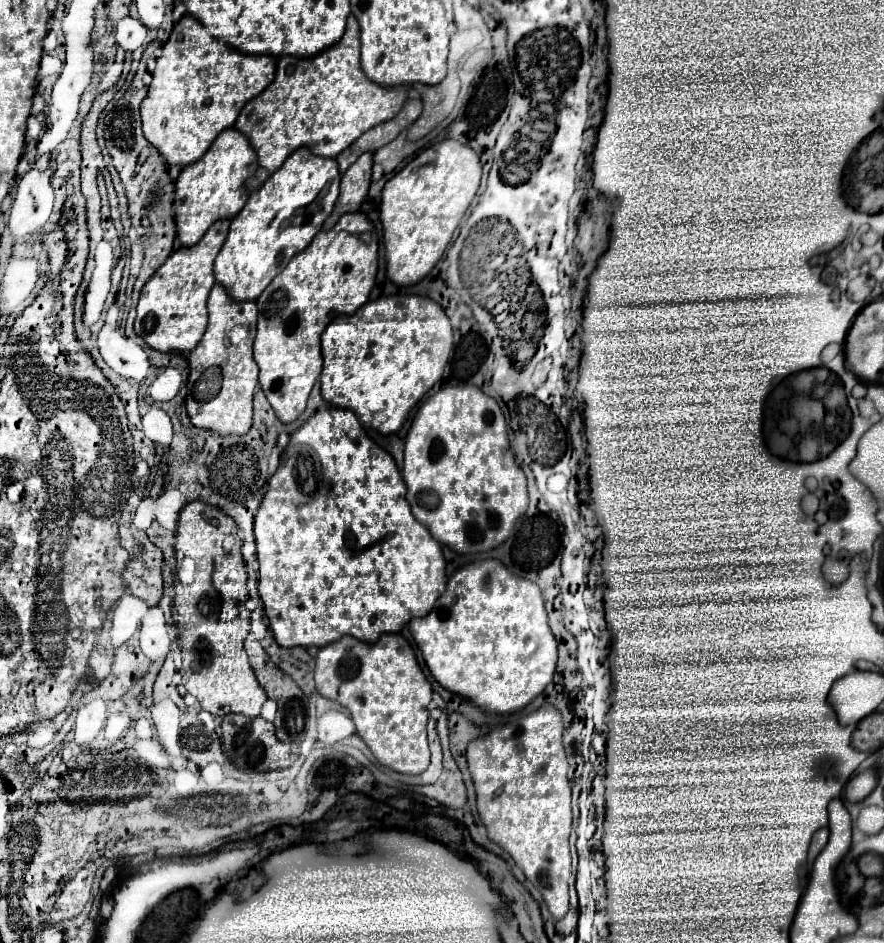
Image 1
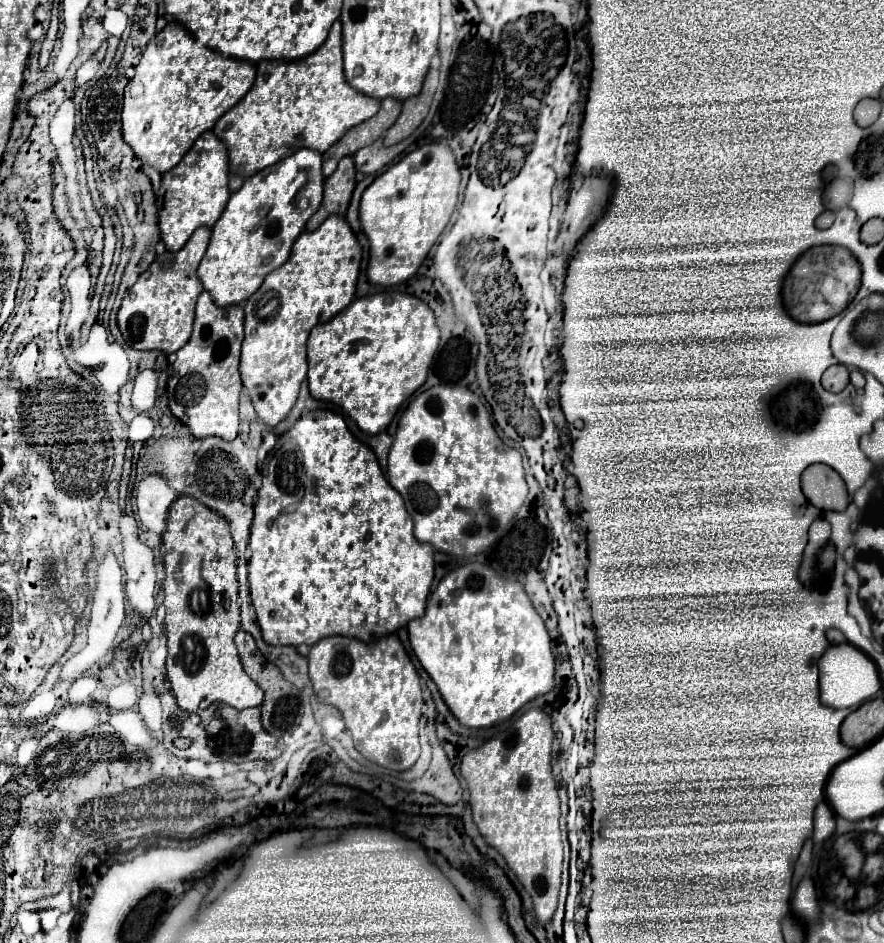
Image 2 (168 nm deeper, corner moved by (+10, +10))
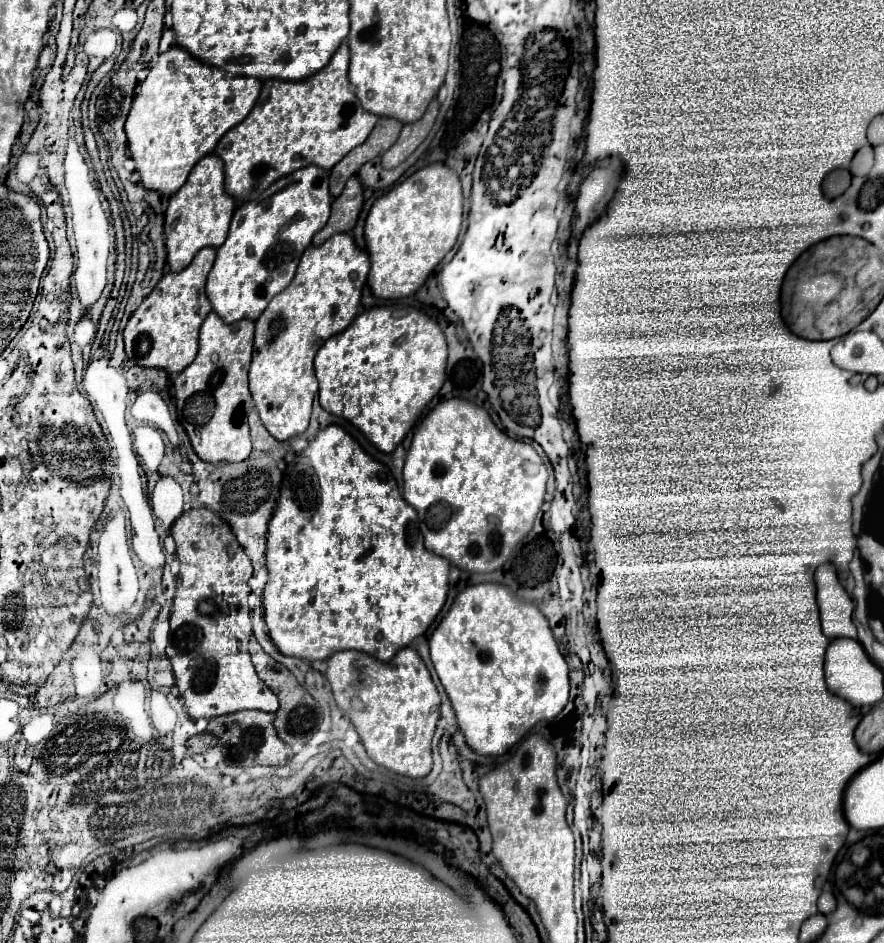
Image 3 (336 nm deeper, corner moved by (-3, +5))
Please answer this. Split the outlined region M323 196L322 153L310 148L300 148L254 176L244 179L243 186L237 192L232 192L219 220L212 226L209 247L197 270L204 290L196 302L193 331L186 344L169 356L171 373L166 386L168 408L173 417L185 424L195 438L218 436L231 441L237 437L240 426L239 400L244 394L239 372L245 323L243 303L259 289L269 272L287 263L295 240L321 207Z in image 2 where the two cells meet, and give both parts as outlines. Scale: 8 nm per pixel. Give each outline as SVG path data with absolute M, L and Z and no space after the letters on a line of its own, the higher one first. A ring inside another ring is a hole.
M310 148L293 151L272 166L244 179L243 186L237 192L232 192L219 220L212 226L209 247L197 270L203 288L209 291L215 304L220 307L243 304L259 289L269 272L286 264L295 240L321 207L323 196L322 153Z
M203 290L195 307L193 331L189 340L169 356L170 375L166 389L169 409L195 438L218 436L234 440L240 426L239 400L244 394L240 368L240 353L244 337L243 304L220 307Z

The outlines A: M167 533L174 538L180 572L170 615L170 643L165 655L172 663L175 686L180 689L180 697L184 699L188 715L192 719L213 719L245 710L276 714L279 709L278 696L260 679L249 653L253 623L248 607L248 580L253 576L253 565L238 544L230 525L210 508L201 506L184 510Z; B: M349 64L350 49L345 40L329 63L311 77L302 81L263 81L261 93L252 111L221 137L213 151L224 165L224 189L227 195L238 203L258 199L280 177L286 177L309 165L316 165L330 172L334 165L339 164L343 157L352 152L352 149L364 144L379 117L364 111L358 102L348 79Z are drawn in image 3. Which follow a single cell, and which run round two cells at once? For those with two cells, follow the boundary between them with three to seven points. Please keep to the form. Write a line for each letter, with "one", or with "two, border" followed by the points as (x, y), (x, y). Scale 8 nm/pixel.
A: one
B: one

